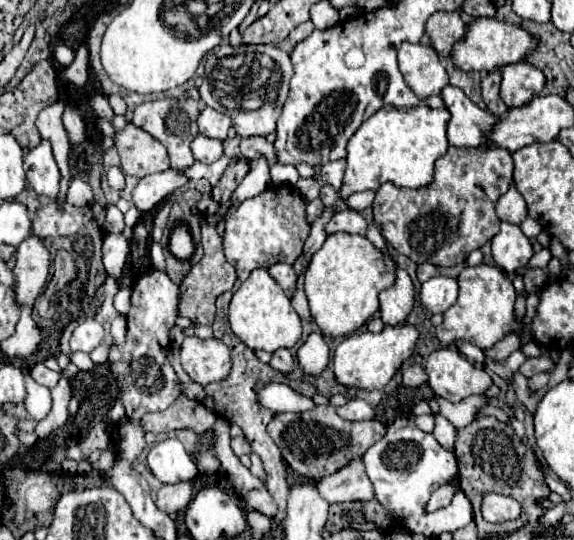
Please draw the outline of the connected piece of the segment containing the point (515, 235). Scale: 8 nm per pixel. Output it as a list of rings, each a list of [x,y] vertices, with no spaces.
[[[502,223],[500,233],[492,239],[492,257],[496,265],[506,271],[526,269],[532,255],[532,243],[522,233],[522,229],[512,223]]]

